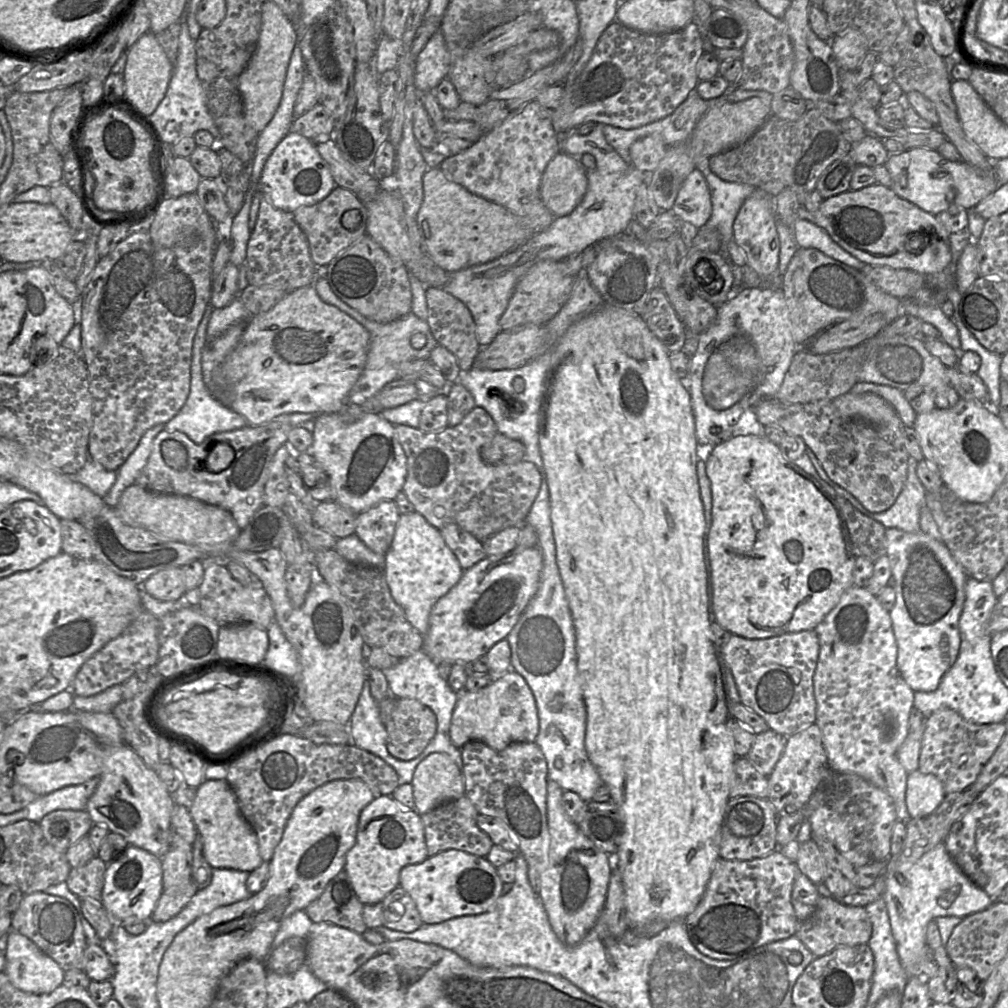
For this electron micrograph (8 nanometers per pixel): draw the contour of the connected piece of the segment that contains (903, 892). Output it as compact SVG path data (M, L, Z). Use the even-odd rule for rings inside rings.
M945 843L938 844L913 863L899 864L887 860L884 877L886 882L884 901L897 953L909 977L920 976L919 961L922 949L927 945L927 925L931 920L942 916L965 918L989 908L995 902L958 867Z

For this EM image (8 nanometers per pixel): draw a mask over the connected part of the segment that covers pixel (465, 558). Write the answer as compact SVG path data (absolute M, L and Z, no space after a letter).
M456 523L445 525L440 533L464 571L487 557L484 543Z

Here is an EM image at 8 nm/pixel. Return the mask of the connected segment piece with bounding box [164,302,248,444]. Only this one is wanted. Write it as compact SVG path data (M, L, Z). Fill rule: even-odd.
M209 302L203 314L203 317L197 327L197 331L194 337L192 347L191 380L189 395L181 410L171 420L169 420L169 422L167 422L164 425L164 430L166 430L167 432L182 432L195 444L200 444L202 441L204 441L205 438L212 434L241 429L248 425L244 417L234 412L230 408L225 407L223 404L217 401L210 394L203 381L201 369L201 356L204 348L207 345L206 331L212 310L213 307Z

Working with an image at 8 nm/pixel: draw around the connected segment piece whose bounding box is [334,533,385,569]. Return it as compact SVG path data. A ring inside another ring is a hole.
M355 533L337 539L334 550L355 565L383 569L385 563L385 556L369 549Z

